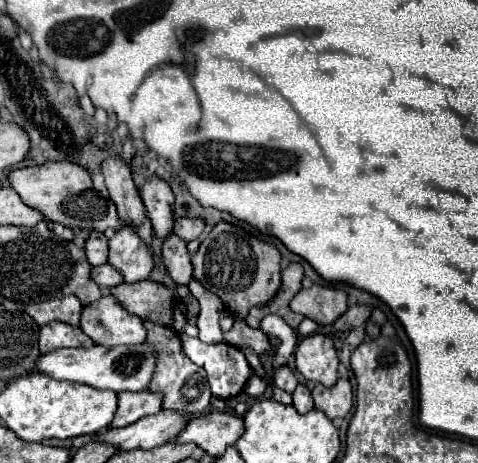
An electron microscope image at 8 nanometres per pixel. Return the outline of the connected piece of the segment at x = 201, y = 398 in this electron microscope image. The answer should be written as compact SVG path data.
M145 322L147 328L147 342L153 342L157 352L159 352L159 364L155 370L155 376L149 384L149 390L153 392L163 392L163 408L173 408L173 410L183 410L185 414L203 414L203 410L209 408L211 404L211 390L207 384L207 378L203 376L203 368L195 366L191 360L187 360L187 354L181 348L179 334L173 328L159 326L155 322Z

